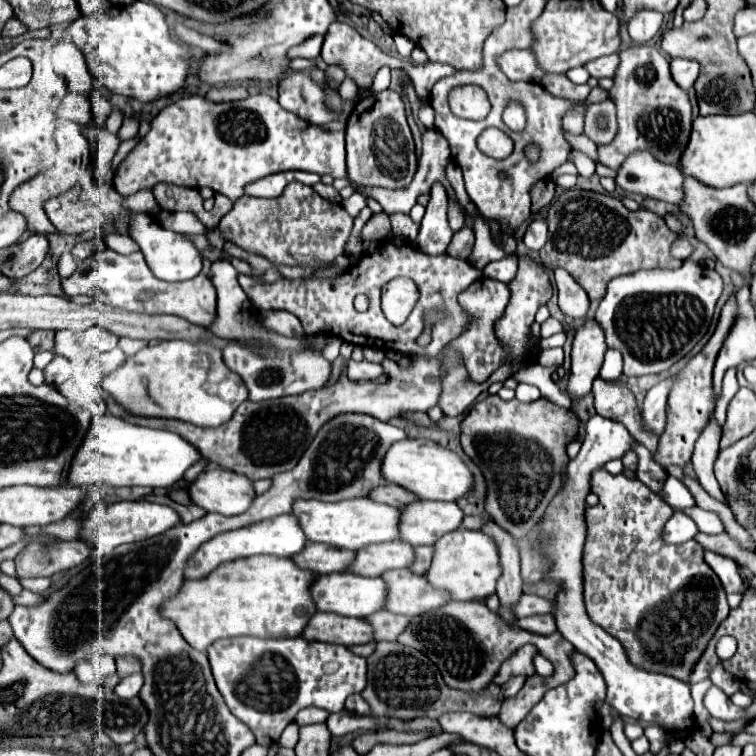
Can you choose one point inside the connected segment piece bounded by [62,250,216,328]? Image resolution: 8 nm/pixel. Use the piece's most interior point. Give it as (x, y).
(126, 282)

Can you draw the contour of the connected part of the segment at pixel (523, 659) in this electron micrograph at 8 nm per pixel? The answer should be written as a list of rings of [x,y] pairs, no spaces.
[[[526,644],[524,648],[518,648],[514,652],[514,656],[510,656],[502,664],[502,668],[500,668],[500,672],[498,672],[494,682],[502,684],[502,682],[506,682],[506,680],[510,680],[514,676],[520,676],[520,674],[526,676],[526,678],[534,676],[536,674],[536,670],[534,670],[534,656],[536,654],[538,654],[538,648],[534,644]]]

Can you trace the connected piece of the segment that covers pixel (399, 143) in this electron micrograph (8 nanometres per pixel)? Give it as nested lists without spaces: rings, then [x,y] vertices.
[[[378,92],[360,100],[346,124],[348,152],[346,170],[348,178],[360,186],[380,186],[380,188],[406,188],[416,174],[416,154],[414,140],[406,122],[404,104],[398,92]]]

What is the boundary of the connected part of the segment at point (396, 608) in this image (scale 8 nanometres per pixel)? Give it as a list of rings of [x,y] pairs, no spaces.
[[[408,568],[386,572],[384,580],[390,590],[388,604],[386,604],[388,612],[420,616],[420,614],[436,610],[452,600],[450,592],[434,588],[426,580],[426,576],[414,574]]]

